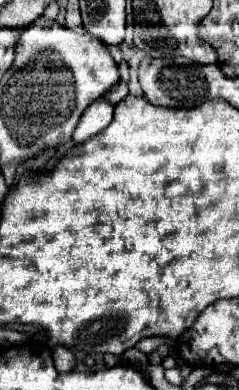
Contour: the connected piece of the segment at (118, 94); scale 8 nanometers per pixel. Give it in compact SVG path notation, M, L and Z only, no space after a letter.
M119 82L115 88L111 88L107 94L105 94L105 98L111 102L111 104L117 104L119 100L123 100L127 96L127 84L125 82Z

